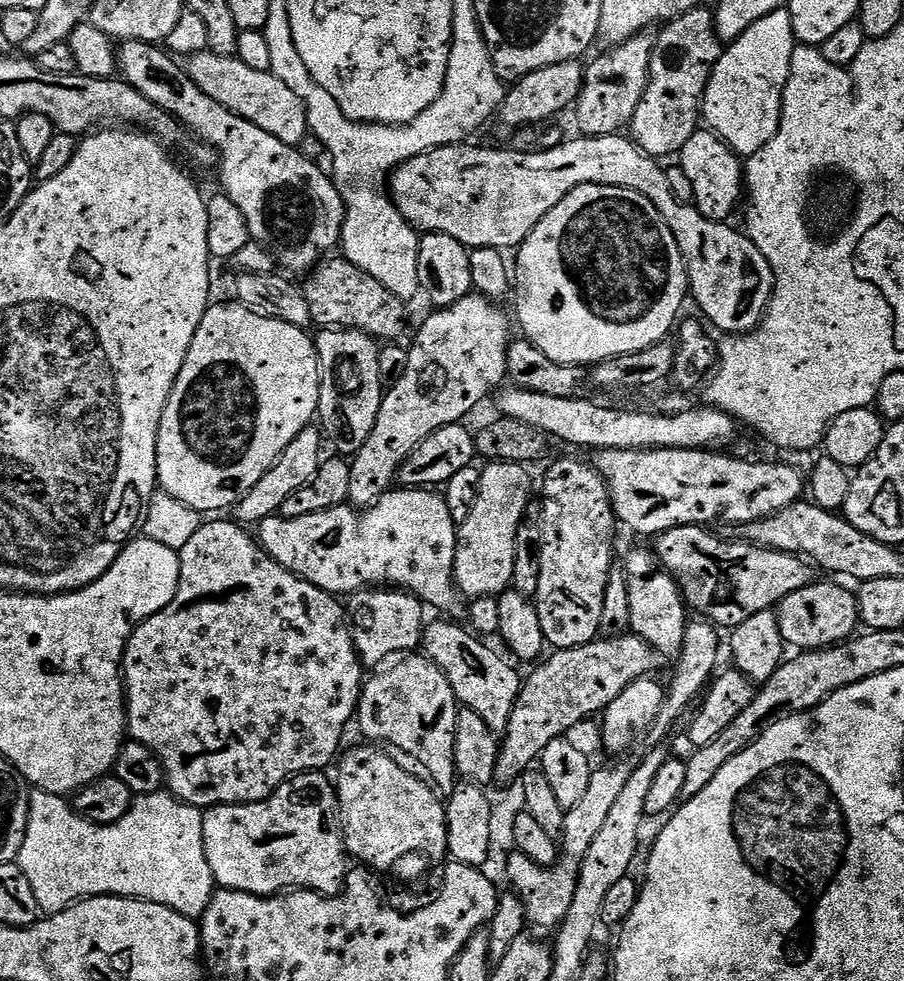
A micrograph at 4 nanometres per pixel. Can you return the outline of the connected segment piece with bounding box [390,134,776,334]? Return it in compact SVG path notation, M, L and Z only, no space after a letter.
M624 134L614 136L580 136L579 138L565 139L560 146L554 149L535 152L521 152L513 150L507 152L504 148L475 148L472 142L461 142L451 144L450 146L442 146L430 150L426 154L422 154L418 158L410 158L404 161L399 168L391 173L392 189L390 195L392 203L396 205L396 209L402 214L402 218L406 218L406 222L421 233L425 232L441 232L442 234L450 234L450 238L458 238L458 242L462 242L467 248L498 248L501 250L519 249L529 234L534 230L534 226L538 226L538 222L542 222L542 218L546 218L546 214L550 214L550 210L554 210L554 206L558 206L558 202L562 202L562 198L566 198L566 194L570 194L578 186L583 184L597 184L598 186L618 186L619 188L629 188L638 194L642 194L646 198L650 198L650 202L654 202L654 206L658 210L658 214L662 214L662 218L666 222L666 226L670 226L670 234L674 234L674 242L678 242L678 250L684 259L684 269L688 272L688 291L691 299L696 299L696 304L700 307L699 315L703 317L709 325L713 324L720 332L728 332L727 334L743 334L751 332L752 329L760 325L764 318L764 311L768 309L768 304L772 300L772 289L776 282L776 275L772 273L770 262L766 262L766 254L762 254L762 250L758 250L758 246L743 231L740 232L736 228L731 228L731 223L721 222L719 220L711 220L706 218L691 203L674 198L674 192L670 190L670 182L668 181L668 173L662 167L661 161L654 156L647 156L644 151L637 146L631 138Z

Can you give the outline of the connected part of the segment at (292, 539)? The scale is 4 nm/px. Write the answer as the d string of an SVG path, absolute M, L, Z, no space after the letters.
M401 487L400 492L396 491L390 490L375 504L367 505L361 511L364 512L361 516L356 516L357 509L352 506L306 514L306 518L288 520L279 514L271 516L258 526L258 543L271 560L276 560L295 576L318 586L323 592L332 593L337 598L359 592L365 586L387 586L411 592L429 609L452 608L456 600L458 601L456 585L452 578L458 525L454 518L450 518L450 510L446 510L446 502L439 491L406 487Z

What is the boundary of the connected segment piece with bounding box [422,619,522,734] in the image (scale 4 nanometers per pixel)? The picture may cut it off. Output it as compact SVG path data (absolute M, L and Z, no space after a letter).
M429 619L422 633L423 655L439 666L463 707L474 710L492 732L503 734L520 693L521 673L516 673L494 649L484 645L487 643L481 637L460 624Z

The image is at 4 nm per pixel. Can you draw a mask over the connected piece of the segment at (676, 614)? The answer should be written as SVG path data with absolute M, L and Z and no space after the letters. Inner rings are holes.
M655 551L632 552L622 561L624 577L628 579L630 592L631 631L654 646L665 658L679 657L684 641L684 632L690 619L682 599L682 589L676 583ZM672 656L672 657L671 657Z

